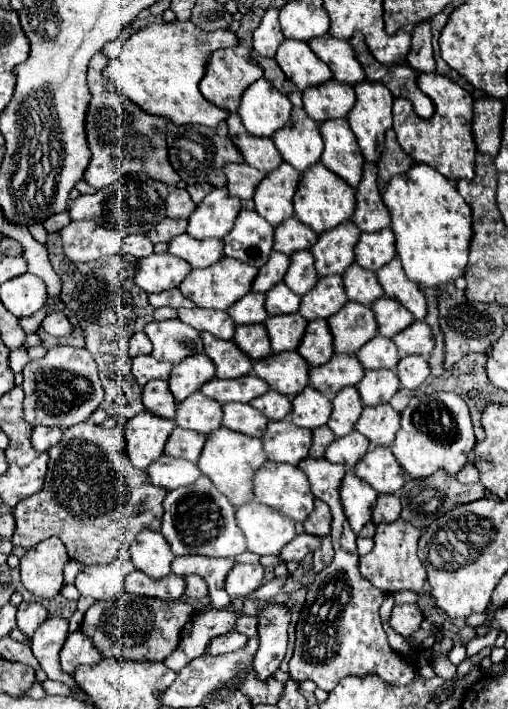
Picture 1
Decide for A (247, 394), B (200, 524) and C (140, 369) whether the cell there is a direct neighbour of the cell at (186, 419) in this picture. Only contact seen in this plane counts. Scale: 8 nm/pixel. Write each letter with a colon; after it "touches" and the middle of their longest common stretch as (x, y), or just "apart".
A: touches (210, 397)
B: apart
C: apart

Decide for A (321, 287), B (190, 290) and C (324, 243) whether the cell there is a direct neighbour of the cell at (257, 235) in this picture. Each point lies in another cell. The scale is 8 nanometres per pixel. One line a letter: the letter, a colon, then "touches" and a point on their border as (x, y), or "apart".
A: apart
B: touches (241, 261)
C: apart

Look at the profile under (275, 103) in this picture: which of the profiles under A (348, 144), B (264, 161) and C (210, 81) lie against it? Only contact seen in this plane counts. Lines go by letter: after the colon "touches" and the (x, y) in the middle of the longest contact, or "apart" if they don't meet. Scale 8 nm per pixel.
A: apart
B: touches (246, 128)
C: touches (243, 91)

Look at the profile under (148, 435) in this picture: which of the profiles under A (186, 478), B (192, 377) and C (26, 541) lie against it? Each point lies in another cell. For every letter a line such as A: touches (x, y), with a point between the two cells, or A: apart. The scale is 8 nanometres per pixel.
A: touches (153, 461)
B: apart
C: touches (127, 455)

